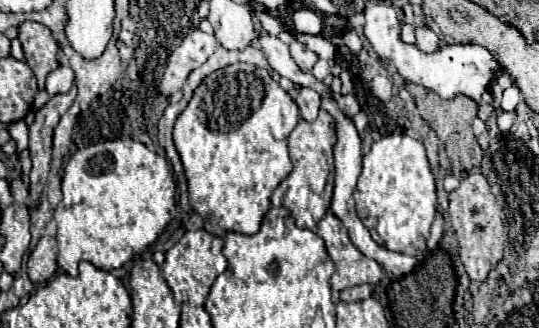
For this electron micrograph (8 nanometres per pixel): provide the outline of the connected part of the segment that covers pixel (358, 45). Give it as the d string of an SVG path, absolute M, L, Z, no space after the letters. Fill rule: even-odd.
M350 29L350 31L344 33L344 43L346 43L346 47L352 53L358 53L362 49L362 41L360 41L360 37L358 37L358 33L354 29Z

